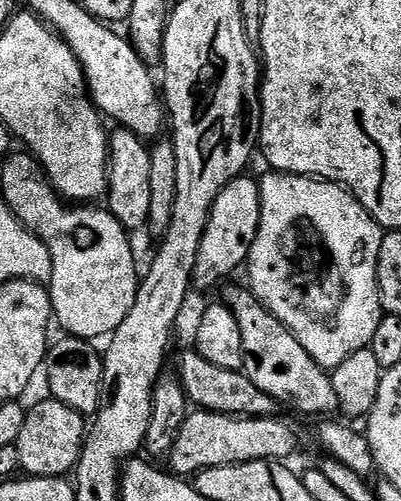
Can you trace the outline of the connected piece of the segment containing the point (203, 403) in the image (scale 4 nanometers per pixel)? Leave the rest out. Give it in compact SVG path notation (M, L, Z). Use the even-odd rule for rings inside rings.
M195 349L188 351L180 358L178 377L184 386L184 394L193 407L201 410L213 410L215 414L235 414L245 418L271 418L277 413L278 404L254 380L250 380L243 370L218 368L218 364L210 364L206 356L197 354Z

